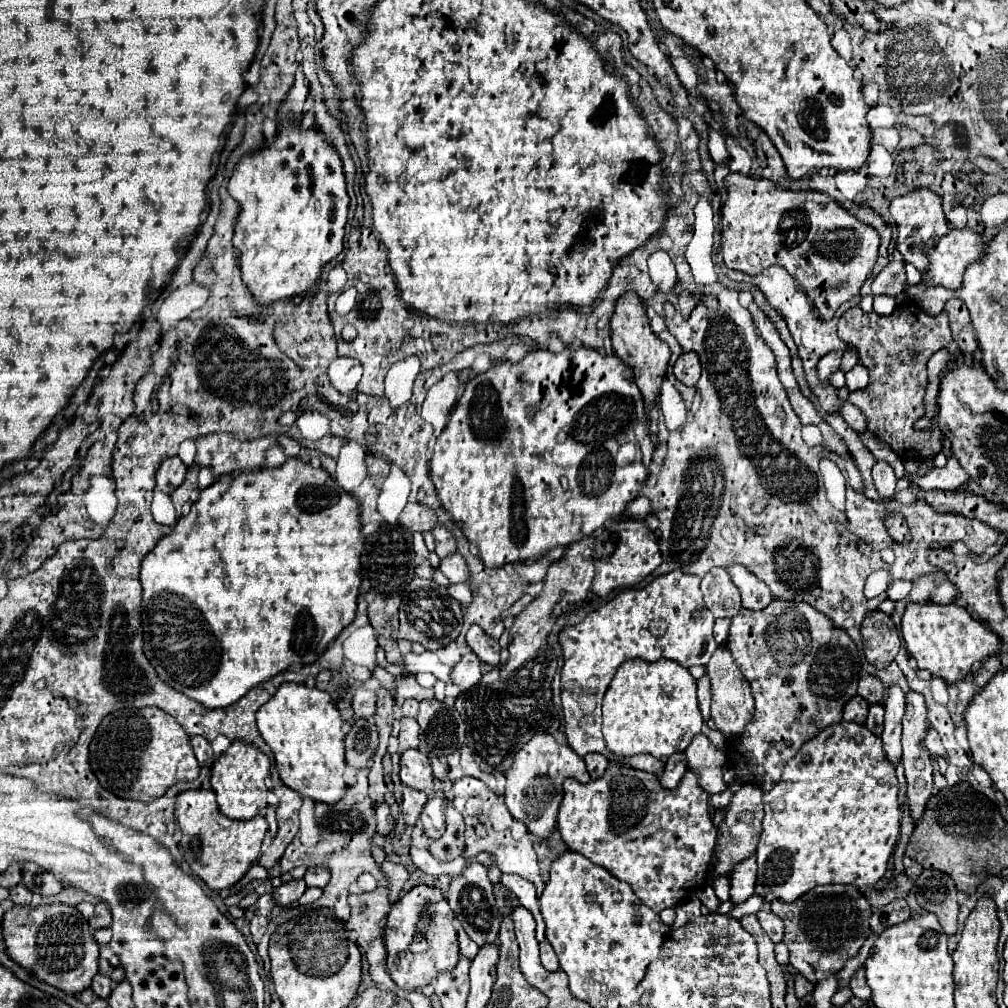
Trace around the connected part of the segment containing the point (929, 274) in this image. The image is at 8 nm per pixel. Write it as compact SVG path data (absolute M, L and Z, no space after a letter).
M969 227L949 231L927 251L929 267L921 281L925 287L943 285L947 289L959 289L967 265L983 255L983 245L981 235Z

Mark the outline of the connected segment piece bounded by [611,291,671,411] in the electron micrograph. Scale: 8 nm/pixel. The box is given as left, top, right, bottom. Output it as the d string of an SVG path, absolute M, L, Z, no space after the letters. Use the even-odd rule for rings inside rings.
M633 291L629 295L623 295L621 299L617 299L615 303L615 311L611 317L611 339L613 339L613 349L615 355L623 359L623 363L627 363L633 369L635 375L635 383L641 389L645 403L647 403L647 411L649 405L653 403L655 395L659 393L661 387L661 379L667 373L667 363L669 363L669 347L651 331L649 327L649 317L645 313L645 305L641 303L639 295L633 295Z

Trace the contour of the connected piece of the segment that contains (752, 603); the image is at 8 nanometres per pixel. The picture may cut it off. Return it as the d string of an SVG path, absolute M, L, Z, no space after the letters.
M727 565L725 569L729 571L733 583L741 591L743 607L757 611L757 609L765 609L771 603L773 595L769 587L761 579L757 579L751 571L747 571L743 565Z

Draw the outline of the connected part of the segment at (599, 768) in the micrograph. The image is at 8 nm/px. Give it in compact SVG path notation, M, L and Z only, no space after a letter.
M589 753L589 755L585 755L583 757L583 761L585 761L585 765L587 765L587 771L589 771L589 775L591 775L591 779L597 779L603 771L605 771L605 767L607 767L607 759L605 759L605 755L601 755L601 753Z

